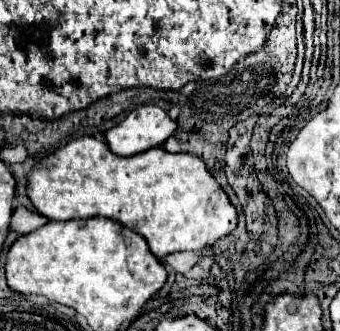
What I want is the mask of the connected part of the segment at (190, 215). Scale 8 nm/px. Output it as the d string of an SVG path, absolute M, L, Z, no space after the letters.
M79 137L79 139L73 139L69 141L65 147L59 147L53 155L47 155L45 159L39 161L39 167L35 171L35 167L27 173L27 197L31 201L31 205L35 207L35 211L39 215L43 215L45 219L49 221L69 221L69 219L87 219L87 217L95 217L95 215L101 215L101 217L107 217L107 219L113 219L117 223L121 223L123 227L131 229L131 231L137 231L149 245L151 253L155 257L165 257L169 253L177 253L177 251L197 251L197 249L203 249L205 245L211 245L213 241L229 235L235 225L237 225L237 213L235 213L235 207L231 205L229 197L223 193L223 189L217 185L217 181L213 179L213 175L207 171L205 163L195 157L195 155L189 155L189 153L167 153L163 147L153 147L149 151L143 151L143 153L137 153L133 157L117 157L109 151L109 147L105 145L105 141L97 141L93 137Z

